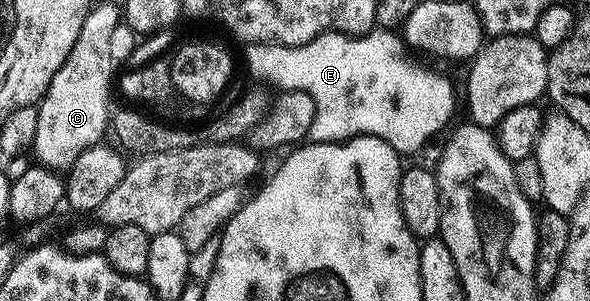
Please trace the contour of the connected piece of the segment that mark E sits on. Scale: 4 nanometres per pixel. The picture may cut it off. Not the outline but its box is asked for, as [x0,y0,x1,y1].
[246,27,455,155]

